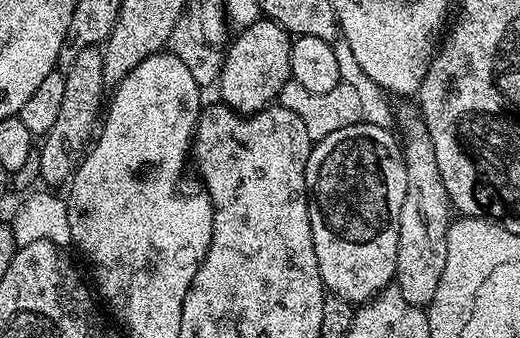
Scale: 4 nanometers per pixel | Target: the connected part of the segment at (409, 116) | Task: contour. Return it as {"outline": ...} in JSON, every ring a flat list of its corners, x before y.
{"outline":[[397,106,395,122,399,125,399,138,402,140,404,164,406,165,406,197,402,201,400,214,400,248,396,258,395,287,402,297,416,307,427,308,428,302,442,281,442,269,446,269,446,236,450,222,450,204,446,185,442,185,442,173,438,173,438,159,434,157,434,145,430,133,420,116,419,106]]}

